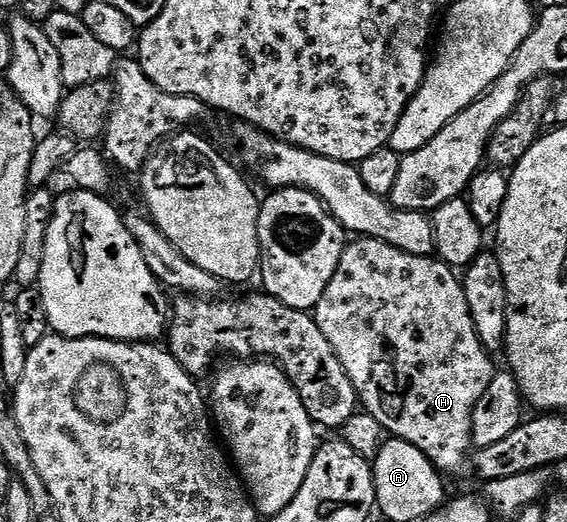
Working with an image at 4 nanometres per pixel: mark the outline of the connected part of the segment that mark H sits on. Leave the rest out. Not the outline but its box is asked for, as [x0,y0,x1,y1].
[312,237,496,474]

